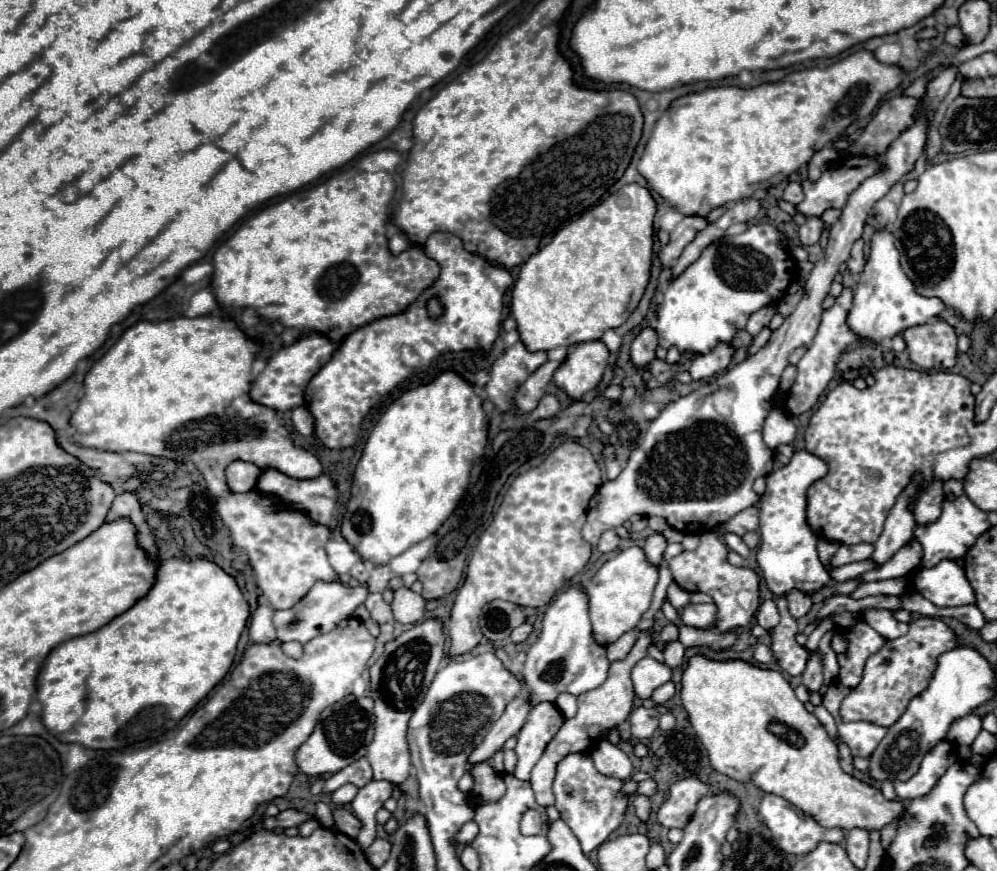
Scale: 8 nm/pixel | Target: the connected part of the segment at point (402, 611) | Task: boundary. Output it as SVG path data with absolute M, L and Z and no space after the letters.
M399 587L395 593L393 593L393 603L391 603L391 609L393 609L393 615L399 623L417 623L423 613L425 613L425 599L417 593L413 593L411 589L407 587Z

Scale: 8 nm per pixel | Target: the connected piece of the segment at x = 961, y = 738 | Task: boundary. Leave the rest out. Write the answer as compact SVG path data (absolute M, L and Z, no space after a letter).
M967 715L953 723L949 729L949 741L953 745L971 745L981 731L981 719L977 715Z

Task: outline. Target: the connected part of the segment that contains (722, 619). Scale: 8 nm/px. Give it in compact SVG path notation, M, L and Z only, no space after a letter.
M703 533L701 543L695 551L683 551L677 557L669 561L671 573L675 583L685 591L703 591L713 597L719 613L717 613L717 625L719 631L729 631L735 627L749 625L751 617L755 615L759 607L759 577L753 569L747 567L733 567L727 561L729 549L721 539L713 533Z

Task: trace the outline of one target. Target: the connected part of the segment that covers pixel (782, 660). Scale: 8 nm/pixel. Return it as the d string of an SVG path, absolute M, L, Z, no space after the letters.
M775 597L779 615L781 615L781 623L771 631L771 651L775 655L775 659L779 661L781 669L785 669L789 675L801 675L805 665L807 665L807 657L809 651L801 645L795 643L795 633L797 633L797 623L795 619L789 615L787 611L787 599L785 597Z

